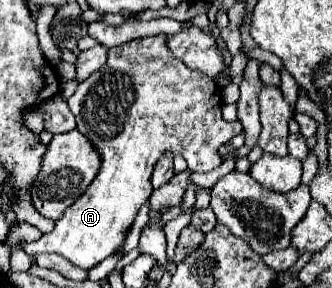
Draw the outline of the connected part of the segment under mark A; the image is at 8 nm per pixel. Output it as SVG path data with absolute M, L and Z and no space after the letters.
M150 36L110 48L106 64L110 72L96 70L92 76L80 82L76 92L68 98L68 106L76 116L76 128L92 142L100 154L100 170L88 190L64 212L60 220L56 220L52 232L42 234L40 240L28 242L24 246L26 254L58 252L84 270L94 268L124 244L140 206L152 194L152 190L148 190L150 174L166 150L170 150L174 156L184 156L188 170L210 172L222 164L218 148L242 132L240 122L224 122L220 118L222 94L216 94L218 86L208 82L208 78L204 78L204 74L198 70L188 70L180 60L172 58L172 54L164 50L164 38Z

